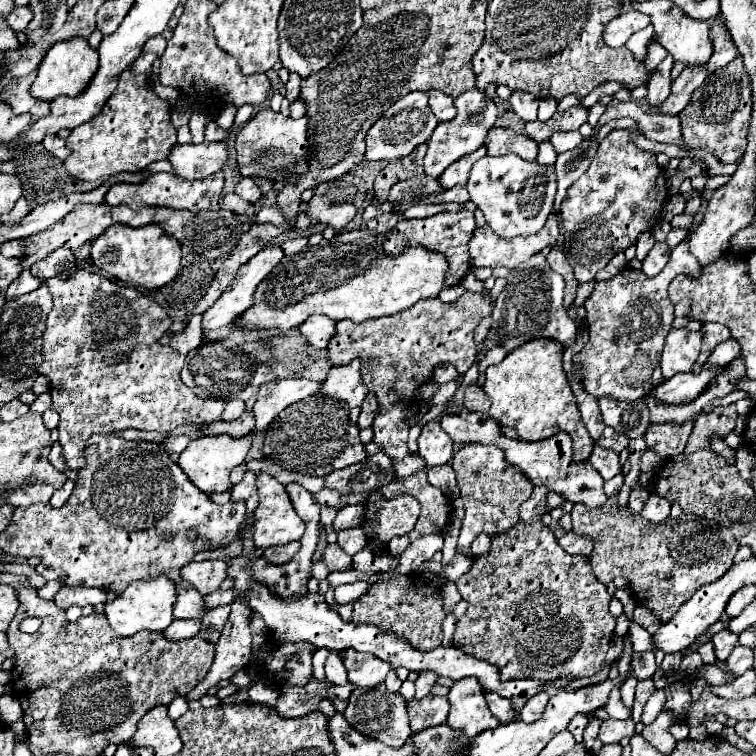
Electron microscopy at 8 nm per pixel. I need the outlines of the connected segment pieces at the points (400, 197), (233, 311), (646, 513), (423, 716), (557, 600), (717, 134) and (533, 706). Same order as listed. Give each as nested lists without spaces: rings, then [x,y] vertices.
[[[422,174],[422,176],[416,176],[412,180],[398,182],[390,190],[388,202],[394,204],[394,212],[404,214],[410,206],[420,202],[422,198],[426,198],[430,194],[440,194],[440,192],[444,192],[444,188],[440,186],[440,180],[438,178],[428,178],[428,174]]]
[[[266,246],[254,258],[250,258],[244,266],[240,266],[236,278],[224,290],[220,300],[214,302],[210,310],[204,312],[202,324],[204,330],[216,330],[234,322],[238,314],[248,310],[254,302],[256,286],[268,276],[268,272],[282,260],[284,252],[280,246]]]
[[[650,494],[644,510],[642,510],[642,518],[646,518],[648,522],[656,524],[662,522],[670,516],[670,502],[666,498],[660,498],[660,494]]]
[[[424,696],[422,700],[412,698],[408,702],[408,716],[410,716],[410,726],[414,732],[420,732],[430,726],[438,726],[446,722],[448,716],[448,700],[446,696]]]
[[[518,522],[508,534],[492,538],[488,554],[474,558],[472,570],[456,582],[462,598],[468,602],[468,610],[456,624],[452,644],[464,650],[464,654],[494,664],[502,680],[558,680],[566,676],[586,678],[596,674],[610,648],[616,618],[608,610],[612,596],[590,570],[590,560],[564,552],[548,526],[542,522],[522,526],[522,522]]]
[[[738,56],[728,66],[716,70],[716,74],[712,74],[696,94],[692,94],[690,104],[678,114],[678,118],[682,122],[682,134],[688,148],[704,148],[724,164],[732,164],[742,158],[752,118],[752,86],[748,72],[744,70],[744,60]]]
[[[540,692],[540,694],[532,696],[532,698],[526,702],[526,706],[522,708],[522,712],[520,712],[520,720],[526,722],[526,724],[536,722],[536,720],[540,718],[540,714],[544,714],[544,708],[546,708],[548,700],[550,700],[550,696],[548,696],[546,692]]]

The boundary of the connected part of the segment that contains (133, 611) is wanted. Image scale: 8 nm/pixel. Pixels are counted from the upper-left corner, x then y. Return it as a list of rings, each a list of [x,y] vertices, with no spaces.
[[[158,576],[154,580],[148,582],[132,582],[122,594],[118,594],[112,602],[108,602],[104,606],[104,612],[110,620],[112,630],[118,636],[132,636],[140,630],[154,630],[154,632],[162,632],[172,620],[172,606],[176,602],[176,588],[172,586],[172,582],[164,576]]]

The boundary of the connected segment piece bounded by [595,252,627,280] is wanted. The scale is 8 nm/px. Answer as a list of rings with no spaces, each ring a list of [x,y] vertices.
[[[620,252],[610,260],[606,267],[600,270],[596,276],[595,280],[607,280],[609,277],[615,276],[621,272],[627,265],[627,260],[625,254]]]

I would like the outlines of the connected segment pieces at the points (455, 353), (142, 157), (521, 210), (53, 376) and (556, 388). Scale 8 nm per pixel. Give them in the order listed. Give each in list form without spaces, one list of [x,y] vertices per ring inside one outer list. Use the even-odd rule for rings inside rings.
[[[466,292],[464,296],[460,296],[454,304],[444,304],[438,298],[428,298],[424,302],[416,302],[416,306],[394,314],[394,316],[384,316],[384,318],[372,318],[372,320],[364,320],[360,324],[342,320],[338,322],[338,332],[336,336],[330,340],[328,344],[328,360],[334,366],[344,366],[350,364],[354,358],[360,358],[362,362],[362,380],[368,386],[368,390],[376,392],[376,398],[380,402],[380,414],[376,416],[372,428],[374,428],[374,442],[380,444],[384,448],[384,454],[388,454],[394,460],[394,468],[396,468],[396,476],[398,478],[406,478],[412,476],[414,472],[422,470],[426,466],[424,458],[420,456],[412,456],[408,452],[408,426],[406,426],[406,418],[408,412],[414,410],[414,402],[416,402],[416,390],[420,384],[428,382],[432,378],[432,370],[438,364],[454,364],[458,368],[460,374],[464,374],[476,360],[476,344],[474,344],[474,328],[480,324],[482,318],[492,314],[492,302],[490,302],[490,294],[486,292],[482,294],[474,294],[474,292]]]
[[[124,70],[118,88],[106,100],[100,114],[74,128],[66,138],[72,154],[64,160],[64,166],[74,178],[92,182],[120,172],[140,172],[156,160],[166,160],[176,144],[176,128],[170,116],[170,102],[152,90],[148,74],[134,76],[130,70]]]
[[[506,154],[506,156],[486,156],[478,160],[468,178],[468,192],[472,196],[472,202],[482,210],[486,216],[488,226],[500,236],[500,238],[514,238],[514,236],[526,236],[540,232],[548,220],[548,214],[554,212],[554,198],[556,198],[556,172],[554,166],[540,166],[538,162],[526,162],[518,154]]]
[[[78,270],[70,280],[50,278],[44,284],[50,288],[54,308],[46,322],[44,364],[40,374],[48,376],[52,384],[52,408],[60,414],[60,446],[68,468],[80,470],[84,466],[84,446],[92,434],[108,434],[122,428],[166,434],[186,422],[210,424],[220,418],[224,402],[202,400],[180,380],[184,356],[158,342],[170,326],[170,316],[158,302],[146,296],[142,288],[128,288],[86,270]]]
[[[536,338],[512,350],[500,364],[490,366],[484,382],[484,392],[492,400],[488,414],[500,426],[514,428],[526,442],[544,440],[556,432],[570,434],[574,442],[574,462],[584,462],[588,460],[594,442],[582,422],[576,396],[562,368],[562,352],[564,346],[560,346],[560,342]]]

